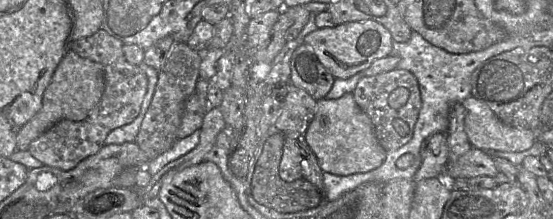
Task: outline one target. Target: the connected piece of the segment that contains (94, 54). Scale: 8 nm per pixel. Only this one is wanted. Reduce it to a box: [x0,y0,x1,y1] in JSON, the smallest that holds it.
[28,28,148,171]

